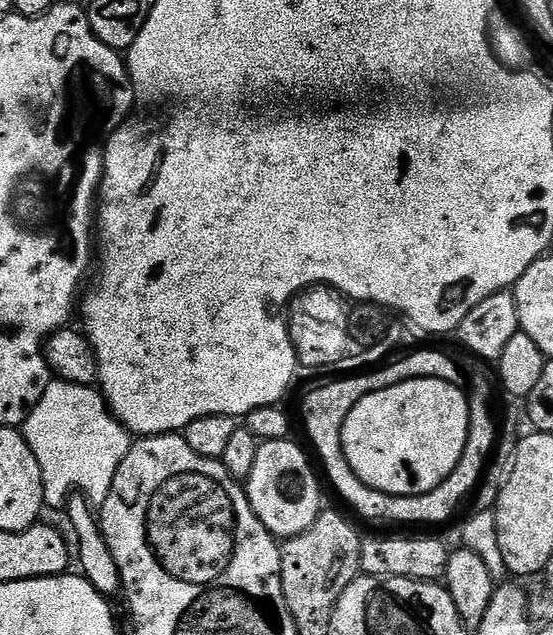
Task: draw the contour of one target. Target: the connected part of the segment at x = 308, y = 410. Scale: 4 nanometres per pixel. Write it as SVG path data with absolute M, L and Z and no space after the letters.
M402 354L395 358L391 364L386 364L383 368L374 368L371 372L362 372L359 376L346 376L343 380L334 380L331 384L322 384L319 388L314 388L306 397L302 400L302 424L306 427L306 436L310 439L309 447L312 449L314 447L313 455L316 457L318 455L317 463L320 465L322 463L321 471L324 473L326 471L326 476L330 479L330 484L334 488L340 490L341 495L346 495L352 490L351 482L354 482L354 471L352 466L348 466L348 458L344 454L344 446L342 445L341 437L342 431L344 430L344 422L348 418L348 414L352 414L352 410L356 406L356 402L360 402L360 398L368 398L368 394L372 394L376 390L384 390L388 386L396 386L400 382L408 382L409 380L414 380L414 368L416 364L414 362L406 362L406 355Z

